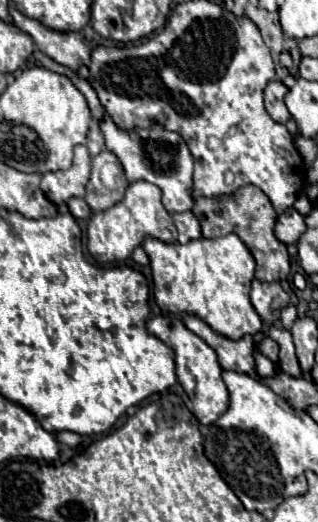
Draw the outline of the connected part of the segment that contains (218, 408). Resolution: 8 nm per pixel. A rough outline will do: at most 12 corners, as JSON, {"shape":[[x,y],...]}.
{"shape":[[178,315],[146,327],[174,349],[176,375],[202,425],[228,411],[216,351]]}

